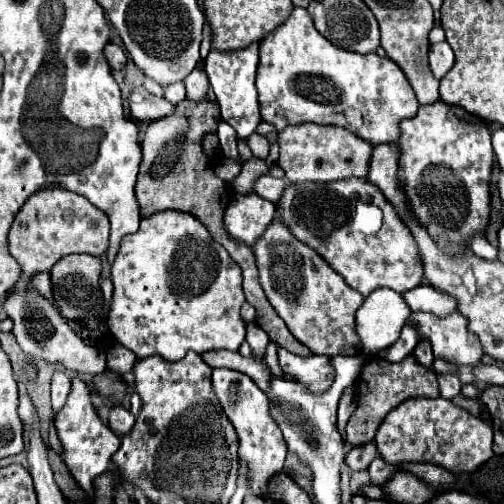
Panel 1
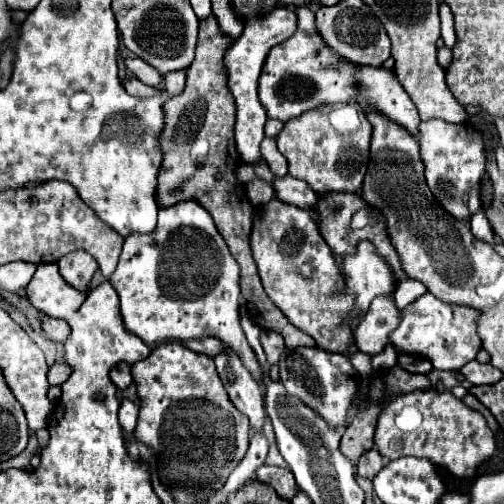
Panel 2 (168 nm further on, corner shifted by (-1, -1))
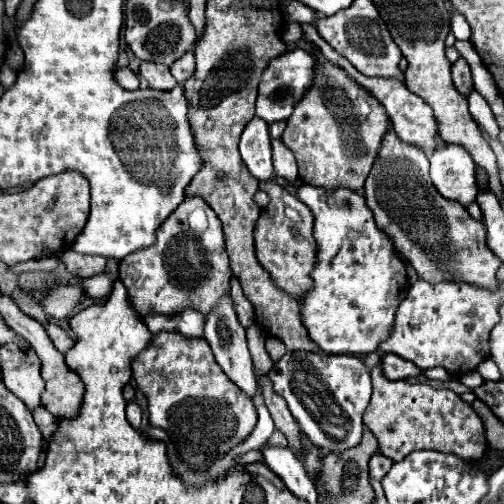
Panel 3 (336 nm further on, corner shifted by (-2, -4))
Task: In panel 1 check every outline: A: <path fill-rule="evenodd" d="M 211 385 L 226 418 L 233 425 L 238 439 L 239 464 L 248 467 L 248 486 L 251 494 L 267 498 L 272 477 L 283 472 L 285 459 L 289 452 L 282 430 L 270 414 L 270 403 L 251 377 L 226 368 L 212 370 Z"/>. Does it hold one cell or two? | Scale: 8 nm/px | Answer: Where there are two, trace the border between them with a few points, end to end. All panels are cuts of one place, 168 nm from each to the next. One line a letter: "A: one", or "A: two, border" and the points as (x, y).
A: one

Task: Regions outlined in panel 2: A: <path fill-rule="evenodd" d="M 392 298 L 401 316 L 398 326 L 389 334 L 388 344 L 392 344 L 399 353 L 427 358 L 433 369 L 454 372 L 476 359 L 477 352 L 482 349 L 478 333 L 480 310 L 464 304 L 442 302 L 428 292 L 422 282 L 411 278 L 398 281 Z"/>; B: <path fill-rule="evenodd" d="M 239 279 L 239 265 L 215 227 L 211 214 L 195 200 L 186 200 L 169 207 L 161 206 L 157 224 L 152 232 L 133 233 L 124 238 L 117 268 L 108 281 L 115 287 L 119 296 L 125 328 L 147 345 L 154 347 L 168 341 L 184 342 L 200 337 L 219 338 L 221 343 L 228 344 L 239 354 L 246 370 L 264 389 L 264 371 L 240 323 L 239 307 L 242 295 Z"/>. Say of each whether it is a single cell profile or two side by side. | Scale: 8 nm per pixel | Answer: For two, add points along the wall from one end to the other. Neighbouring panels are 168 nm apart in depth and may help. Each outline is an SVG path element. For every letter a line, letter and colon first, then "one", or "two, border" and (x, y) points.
A: two, border (427, 292), (425, 291), (400, 309)
B: one

